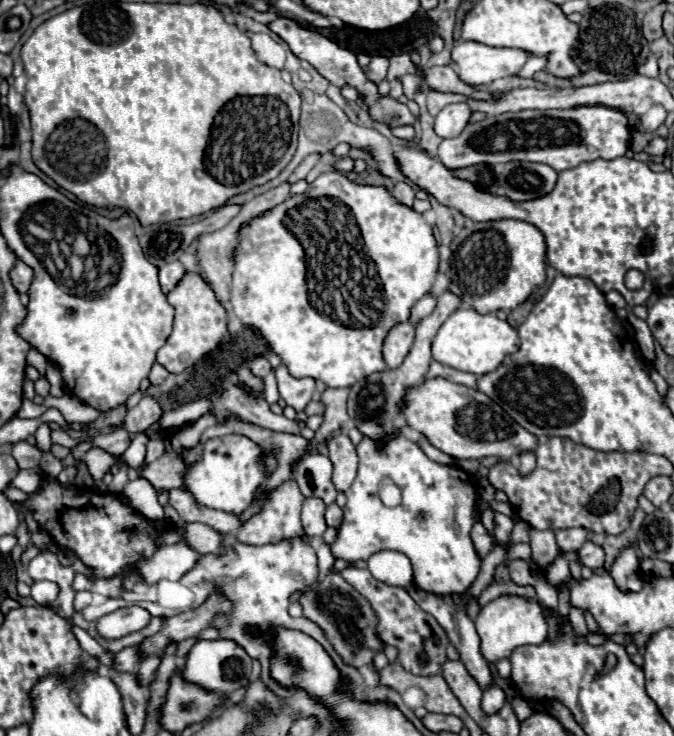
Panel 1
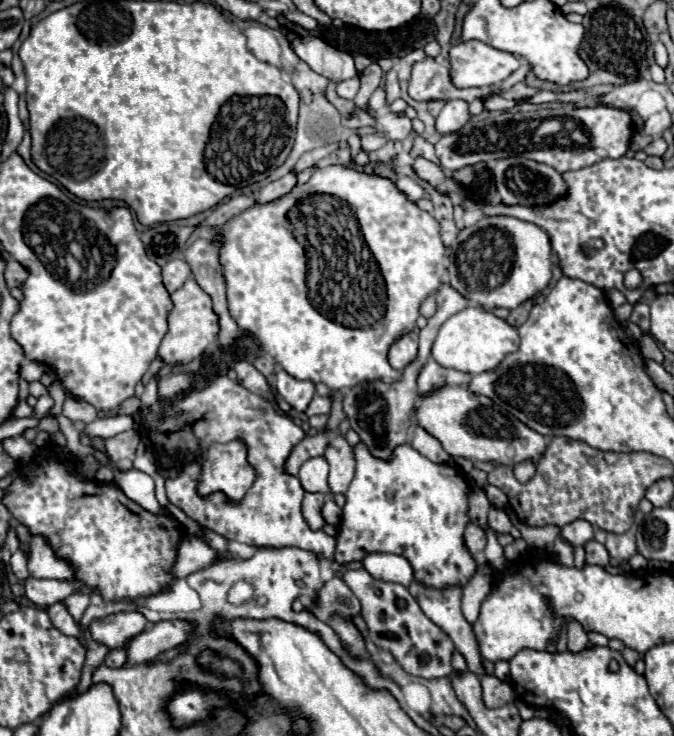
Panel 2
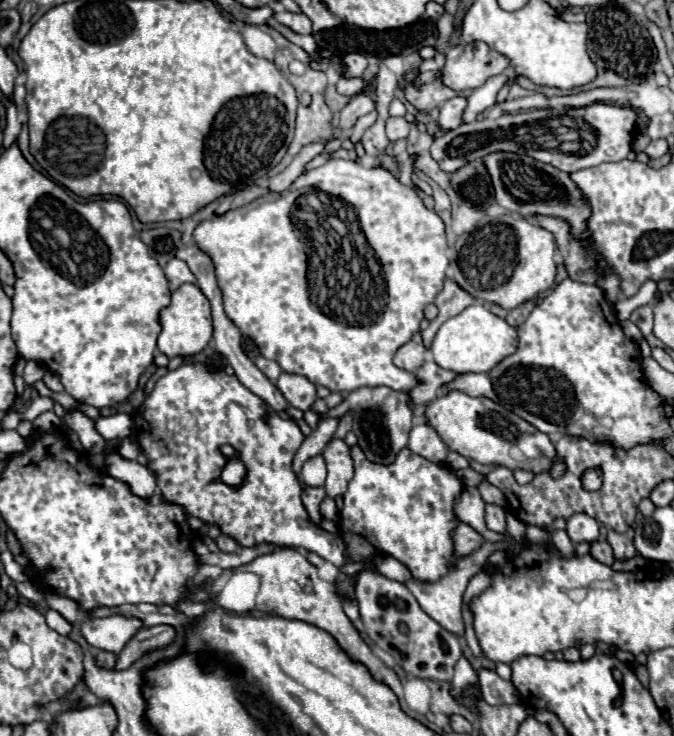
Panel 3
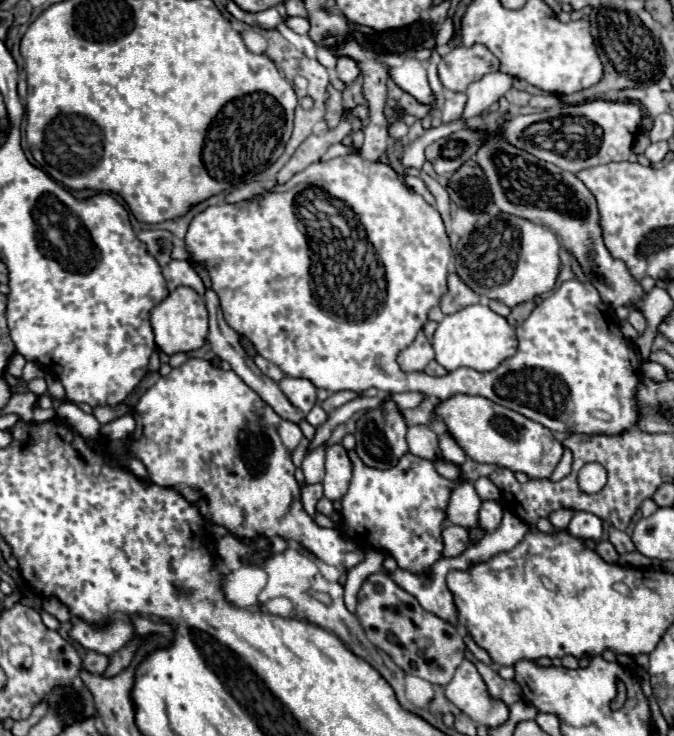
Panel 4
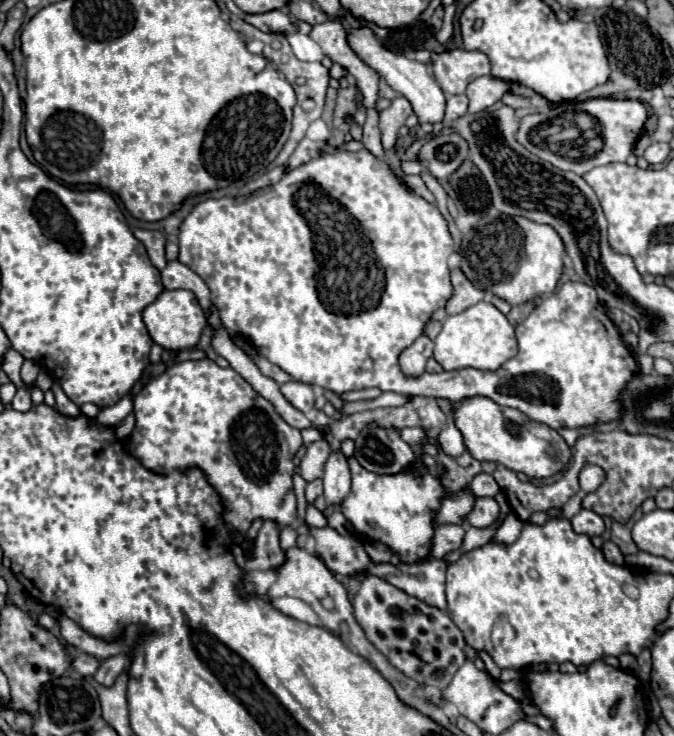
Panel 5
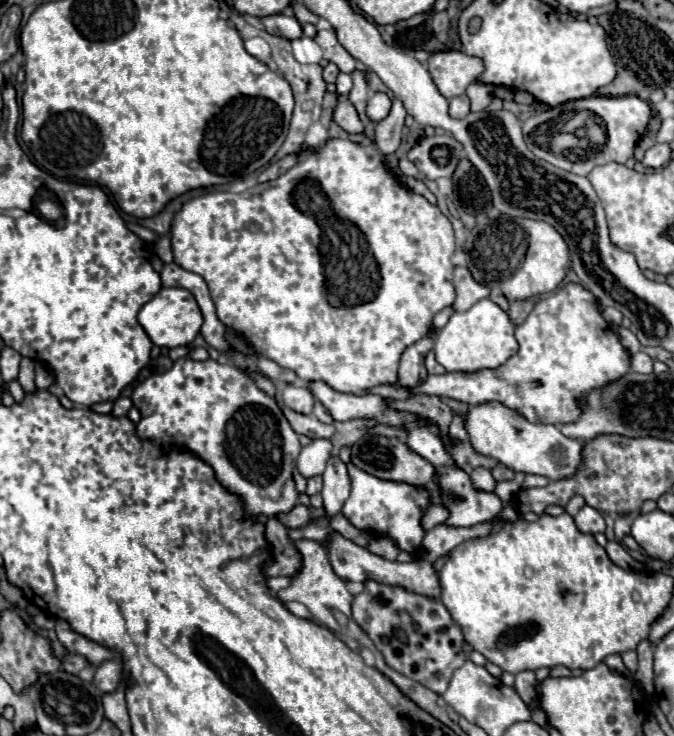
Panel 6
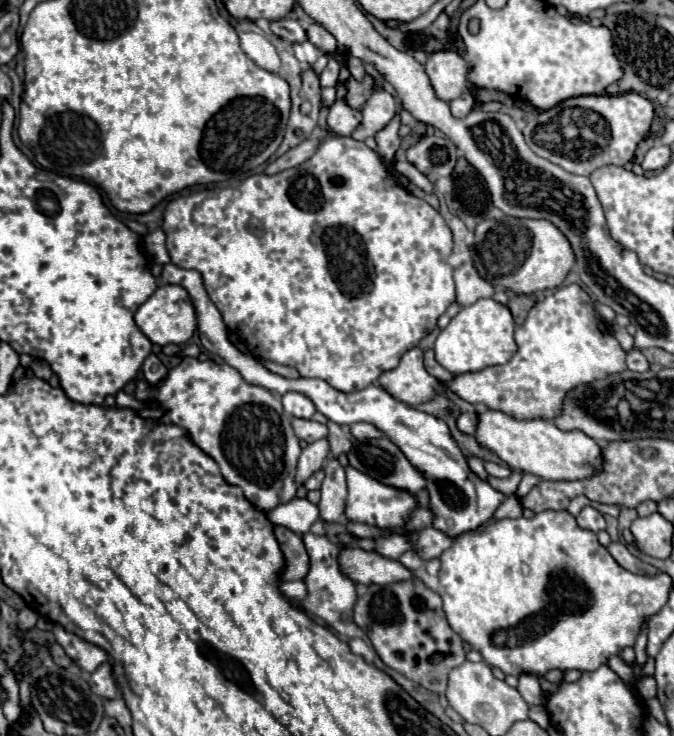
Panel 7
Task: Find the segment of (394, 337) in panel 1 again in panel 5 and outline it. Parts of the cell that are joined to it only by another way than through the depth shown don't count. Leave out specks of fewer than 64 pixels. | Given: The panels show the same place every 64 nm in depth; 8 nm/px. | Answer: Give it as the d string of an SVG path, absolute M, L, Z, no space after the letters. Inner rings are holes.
M424 334L412 346L408 346L400 354L400 370L404 372L404 376L414 376L414 378L422 376L426 360L432 356L432 350L434 342Z

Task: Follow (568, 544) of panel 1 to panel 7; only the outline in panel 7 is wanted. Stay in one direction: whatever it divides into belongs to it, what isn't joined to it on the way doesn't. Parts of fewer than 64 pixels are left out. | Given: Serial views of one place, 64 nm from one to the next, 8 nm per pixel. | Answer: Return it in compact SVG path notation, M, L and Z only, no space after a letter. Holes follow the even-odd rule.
M592 506L584 508L584 510L576 516L576 520L578 520L578 526L580 526L580 528L592 530L592 532L600 532L600 530L606 528L604 516L602 516L596 508L592 508Z

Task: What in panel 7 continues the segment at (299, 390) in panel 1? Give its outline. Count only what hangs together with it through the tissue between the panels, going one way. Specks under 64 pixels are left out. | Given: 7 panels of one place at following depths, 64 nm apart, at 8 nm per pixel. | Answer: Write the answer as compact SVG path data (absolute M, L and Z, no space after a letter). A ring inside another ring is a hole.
M300 392L284 394L282 396L282 404L284 404L286 414L290 414L292 418L306 418L306 420L310 420L312 414L316 412L314 404L306 396L300 396Z

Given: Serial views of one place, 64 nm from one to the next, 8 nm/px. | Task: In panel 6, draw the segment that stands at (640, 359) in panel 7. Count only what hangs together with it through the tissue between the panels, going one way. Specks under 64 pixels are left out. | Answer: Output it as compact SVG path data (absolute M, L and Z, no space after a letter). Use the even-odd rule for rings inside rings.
M637 352L631 355L631 369L641 374L650 374L653 372L653 360L643 352Z

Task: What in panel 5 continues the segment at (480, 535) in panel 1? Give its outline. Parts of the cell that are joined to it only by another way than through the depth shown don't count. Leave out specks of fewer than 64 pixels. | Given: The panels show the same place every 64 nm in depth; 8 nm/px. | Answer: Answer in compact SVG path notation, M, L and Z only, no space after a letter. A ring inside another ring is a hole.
M440 524L434 528L432 536L432 548L430 554L432 558L444 558L448 552L454 552L462 546L464 540L464 526L460 524Z

